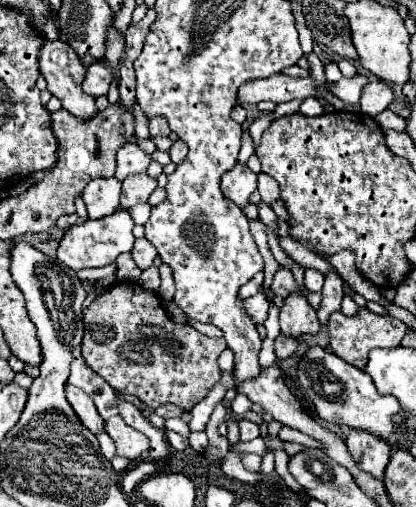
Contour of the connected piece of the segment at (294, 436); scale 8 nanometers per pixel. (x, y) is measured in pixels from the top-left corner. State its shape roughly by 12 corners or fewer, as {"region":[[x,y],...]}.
{"region":[[282,425],[278,438],[320,450],[323,445],[298,430]]}

